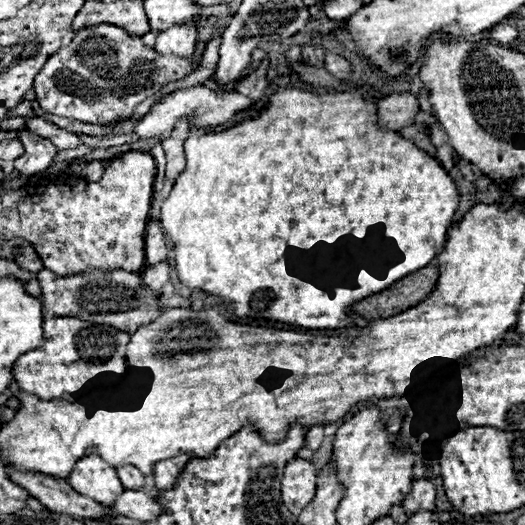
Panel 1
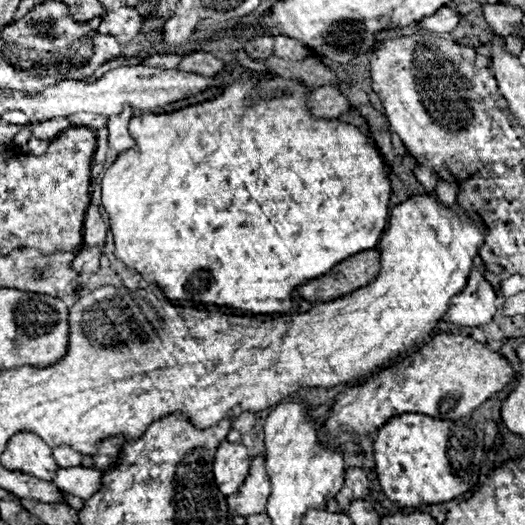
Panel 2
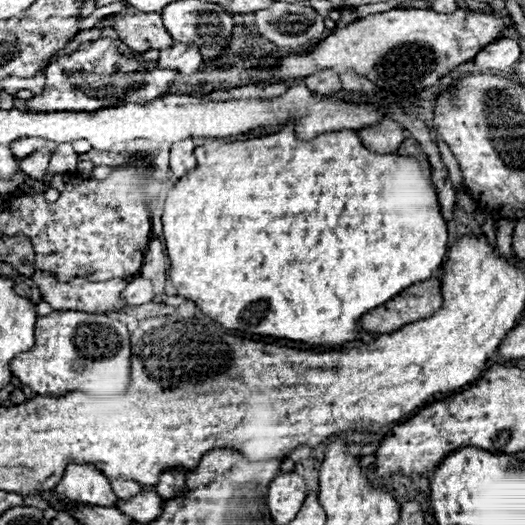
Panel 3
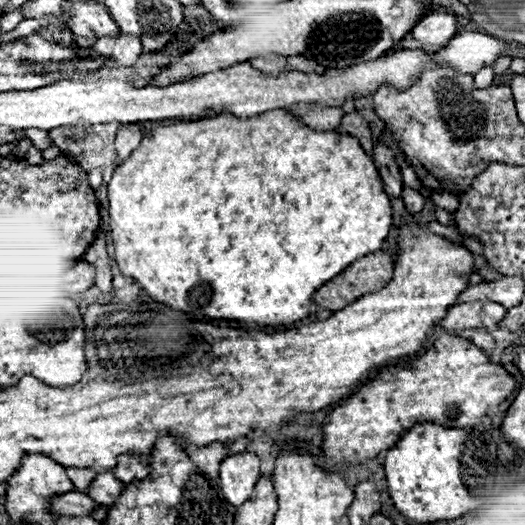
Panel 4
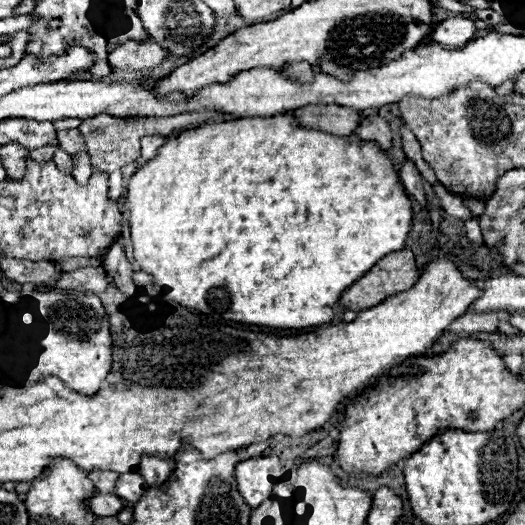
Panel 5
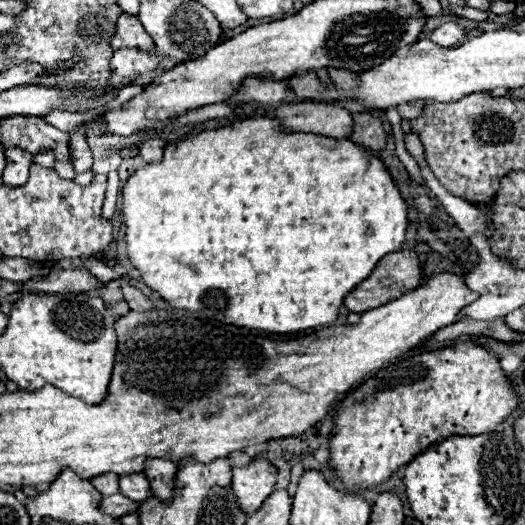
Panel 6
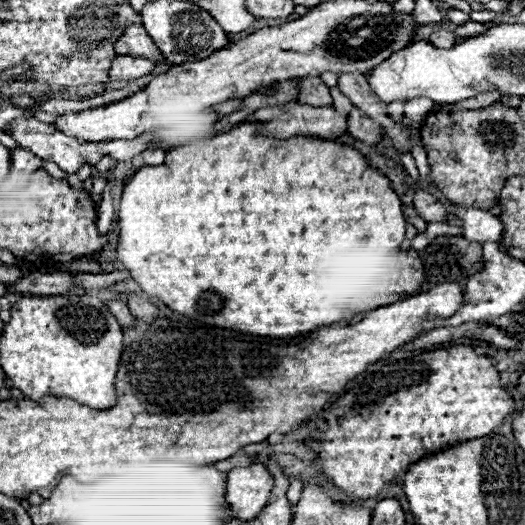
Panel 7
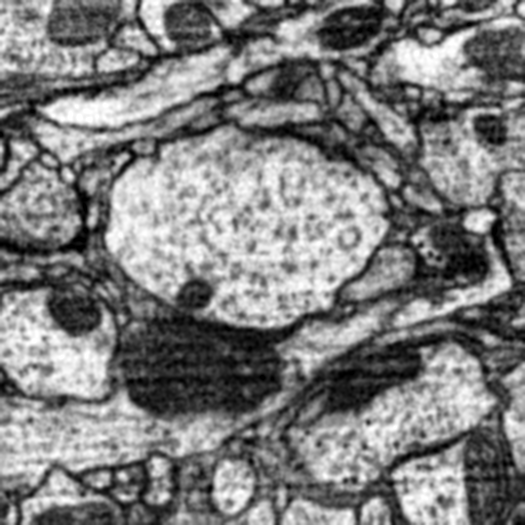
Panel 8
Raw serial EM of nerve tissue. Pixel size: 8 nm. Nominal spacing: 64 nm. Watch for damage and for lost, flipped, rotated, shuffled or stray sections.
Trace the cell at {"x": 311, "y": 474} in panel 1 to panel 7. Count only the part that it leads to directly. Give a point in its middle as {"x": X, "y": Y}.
{"x": 248, "y": 487}

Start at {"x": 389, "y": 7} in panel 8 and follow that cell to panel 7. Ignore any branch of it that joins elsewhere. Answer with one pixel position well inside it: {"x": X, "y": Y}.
{"x": 405, "y": 5}

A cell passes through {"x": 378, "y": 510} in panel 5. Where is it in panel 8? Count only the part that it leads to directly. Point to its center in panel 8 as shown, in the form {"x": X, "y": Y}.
{"x": 375, "y": 518}

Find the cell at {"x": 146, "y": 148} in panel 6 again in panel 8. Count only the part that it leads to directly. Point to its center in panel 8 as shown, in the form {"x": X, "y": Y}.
{"x": 145, "y": 146}

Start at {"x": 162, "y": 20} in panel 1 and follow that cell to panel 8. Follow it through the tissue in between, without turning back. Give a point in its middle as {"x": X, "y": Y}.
{"x": 177, "y": 23}

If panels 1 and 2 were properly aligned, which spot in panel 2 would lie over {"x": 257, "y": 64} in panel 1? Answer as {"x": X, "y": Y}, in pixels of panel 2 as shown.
{"x": 204, "y": 42}

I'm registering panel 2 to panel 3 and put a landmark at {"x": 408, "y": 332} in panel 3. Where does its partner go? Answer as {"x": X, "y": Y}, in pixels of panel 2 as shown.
{"x": 349, "y": 302}

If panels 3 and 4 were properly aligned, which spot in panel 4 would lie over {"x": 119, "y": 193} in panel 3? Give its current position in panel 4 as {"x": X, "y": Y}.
{"x": 65, "y": 176}

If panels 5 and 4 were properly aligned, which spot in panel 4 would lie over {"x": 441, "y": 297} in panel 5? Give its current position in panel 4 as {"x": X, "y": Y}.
{"x": 419, "y": 295}

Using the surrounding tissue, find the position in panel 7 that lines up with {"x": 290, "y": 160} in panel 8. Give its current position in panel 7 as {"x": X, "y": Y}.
{"x": 299, "y": 170}

